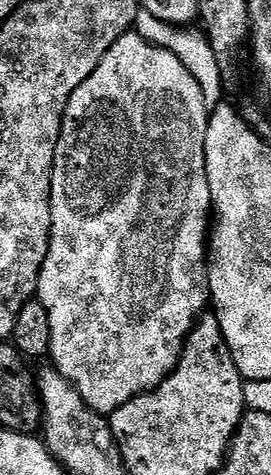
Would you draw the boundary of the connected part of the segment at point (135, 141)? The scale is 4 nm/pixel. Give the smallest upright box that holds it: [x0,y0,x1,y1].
[36,31,214,415]

